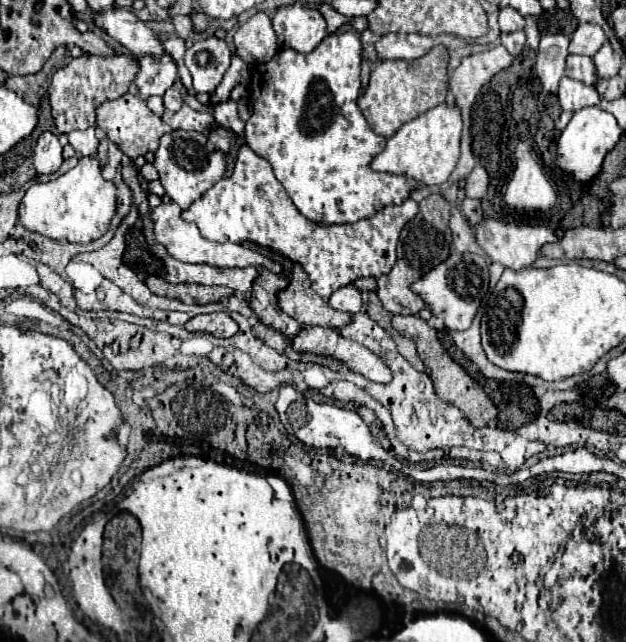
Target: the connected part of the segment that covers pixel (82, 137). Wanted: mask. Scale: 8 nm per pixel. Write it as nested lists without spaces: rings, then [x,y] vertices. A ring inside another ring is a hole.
[[[94,128],[74,130],[68,134],[72,148],[78,154],[78,164],[56,180],[44,184],[32,184],[20,202],[20,224],[32,232],[40,232],[52,240],[66,238],[68,242],[88,244],[108,232],[110,220],[116,214],[116,186],[102,178],[102,166],[96,158],[98,136]]]

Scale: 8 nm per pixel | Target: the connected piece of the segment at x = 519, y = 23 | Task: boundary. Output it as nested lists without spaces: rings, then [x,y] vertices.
[[[502,8],[500,10],[500,30],[504,34],[524,30],[524,26],[526,26],[526,20],[518,10],[512,10],[512,8]]]

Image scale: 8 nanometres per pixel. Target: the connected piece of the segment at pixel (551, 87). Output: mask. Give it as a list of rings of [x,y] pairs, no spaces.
[[[546,34],[540,40],[540,48],[538,48],[538,56],[536,56],[536,74],[544,86],[544,90],[548,92],[556,92],[558,90],[558,82],[564,76],[564,62],[568,56],[568,36],[554,36],[554,34]]]

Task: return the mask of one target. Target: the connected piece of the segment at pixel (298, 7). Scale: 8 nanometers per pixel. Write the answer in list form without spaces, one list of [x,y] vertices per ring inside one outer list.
[[[294,4],[288,8],[276,10],[276,14],[272,18],[272,26],[274,26],[280,48],[292,48],[292,50],[304,52],[304,54],[312,52],[328,34],[326,32],[326,20],[322,18],[322,14],[316,8],[308,10],[304,4]]]

